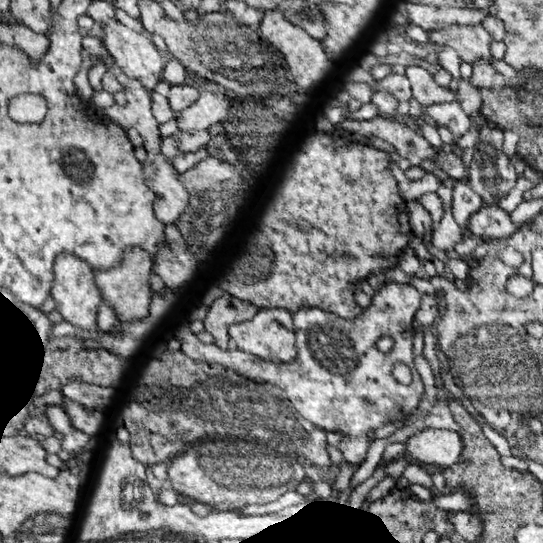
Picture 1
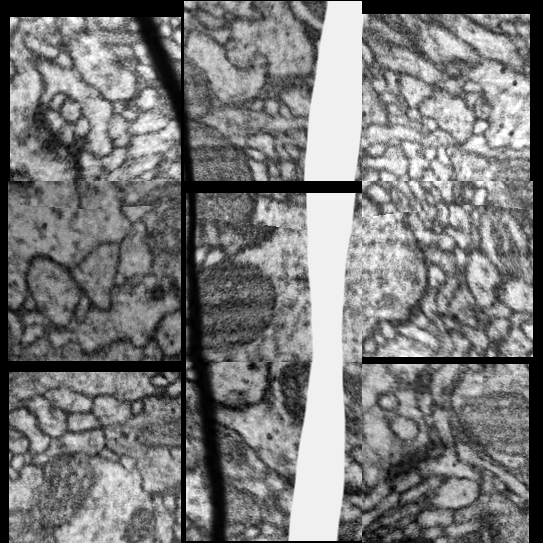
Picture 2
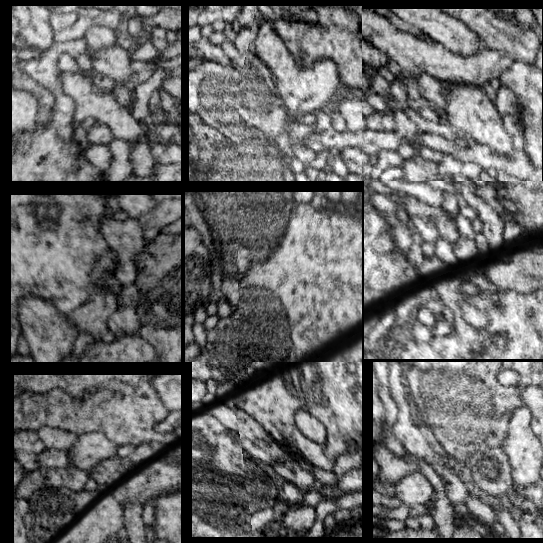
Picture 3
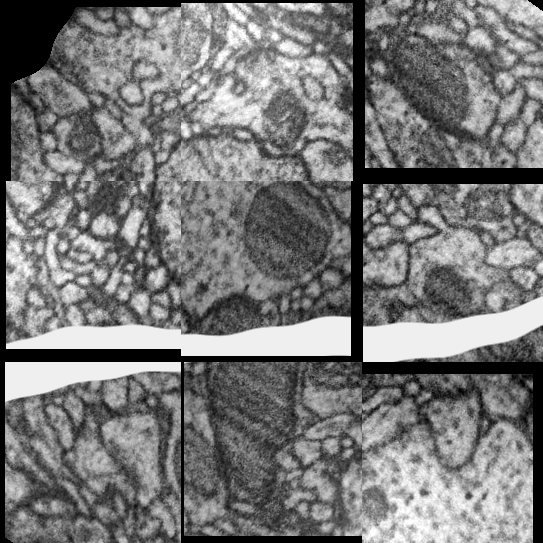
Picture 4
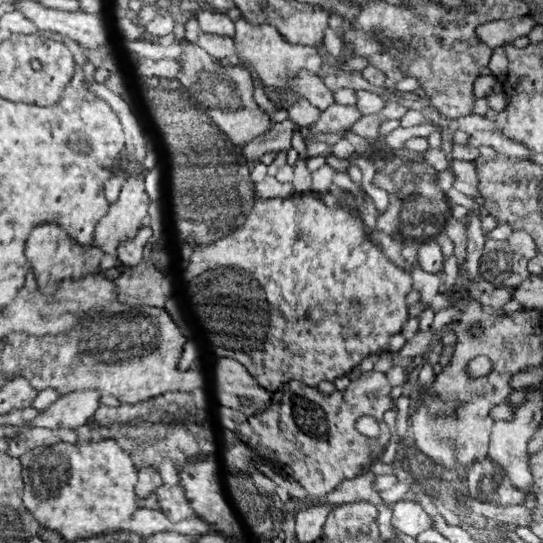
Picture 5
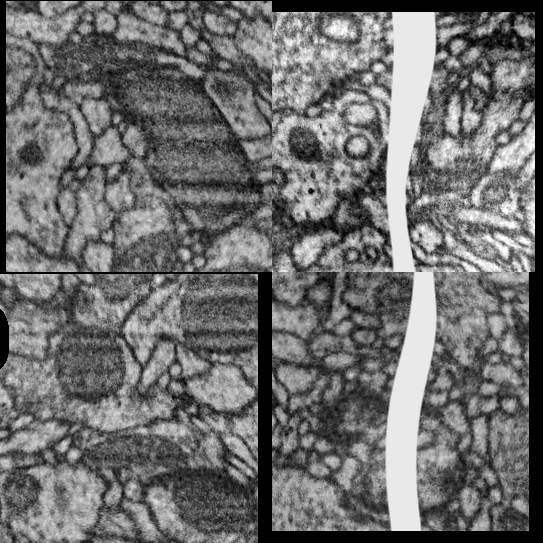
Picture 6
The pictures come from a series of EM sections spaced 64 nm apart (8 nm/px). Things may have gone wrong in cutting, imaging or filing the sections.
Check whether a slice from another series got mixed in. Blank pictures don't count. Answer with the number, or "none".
none

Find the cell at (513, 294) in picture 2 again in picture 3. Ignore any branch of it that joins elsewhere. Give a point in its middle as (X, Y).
(526, 272)

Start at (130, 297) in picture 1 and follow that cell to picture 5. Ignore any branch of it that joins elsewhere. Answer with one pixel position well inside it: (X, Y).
(121, 224)

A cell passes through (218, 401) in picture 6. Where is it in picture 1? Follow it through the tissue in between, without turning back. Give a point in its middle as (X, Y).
(271, 336)

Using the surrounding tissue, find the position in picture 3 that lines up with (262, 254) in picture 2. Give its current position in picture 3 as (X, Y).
(274, 277)

